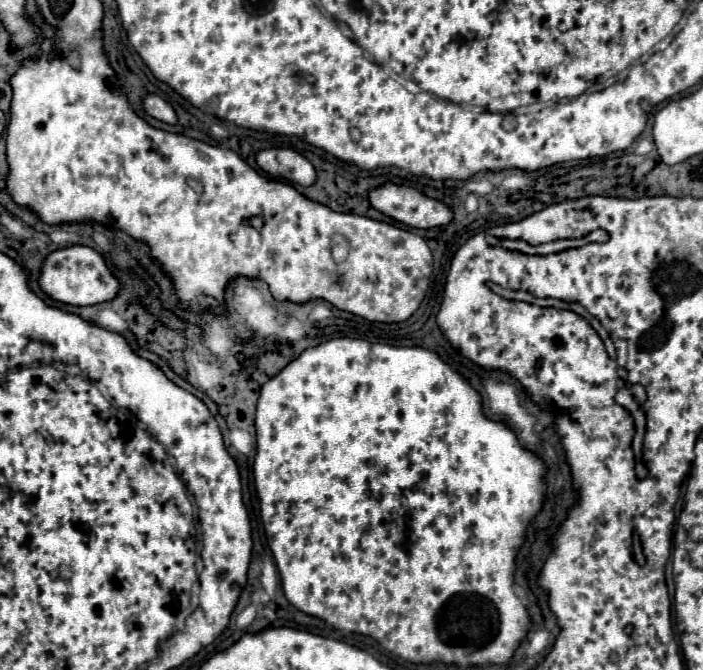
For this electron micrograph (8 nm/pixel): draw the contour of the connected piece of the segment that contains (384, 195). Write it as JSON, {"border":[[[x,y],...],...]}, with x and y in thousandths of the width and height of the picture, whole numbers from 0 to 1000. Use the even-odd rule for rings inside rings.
{"border":[[[556,270],[525,285],[525,300],[536,315],[570,330],[590,342],[616,342],[636,336],[644,327],[644,315],[624,297],[613,297],[590,279],[562,276]]]}

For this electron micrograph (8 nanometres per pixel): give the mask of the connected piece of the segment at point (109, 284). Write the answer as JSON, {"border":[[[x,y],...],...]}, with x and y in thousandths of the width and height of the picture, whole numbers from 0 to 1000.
{"border":[[[101,366],[70,378],[58,396],[55,428],[64,440],[95,455],[138,455],[166,440],[169,422],[149,396],[149,387],[129,369]]]}

